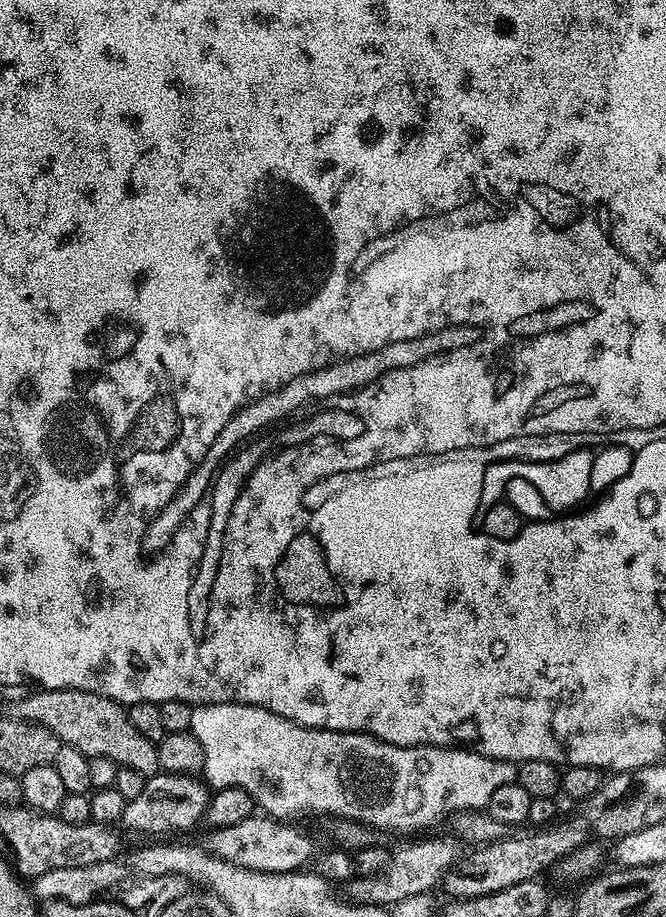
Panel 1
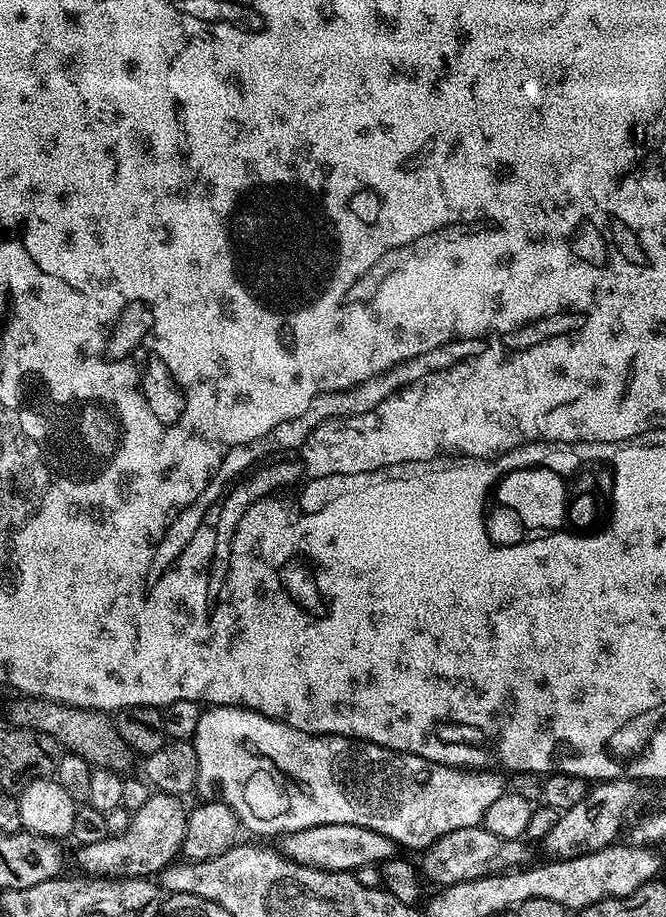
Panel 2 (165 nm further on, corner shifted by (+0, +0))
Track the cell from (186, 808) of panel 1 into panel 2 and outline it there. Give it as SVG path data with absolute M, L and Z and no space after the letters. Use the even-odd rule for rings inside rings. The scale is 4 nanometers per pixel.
M153 791L152 797L142 806L142 810L132 813L130 827L126 834L109 836L102 842L94 842L91 846L79 845L75 850L76 864L81 873L88 878L152 878L164 871L177 859L184 847L184 835L186 834L186 822L188 812L183 808L181 797L171 796L165 792Z

